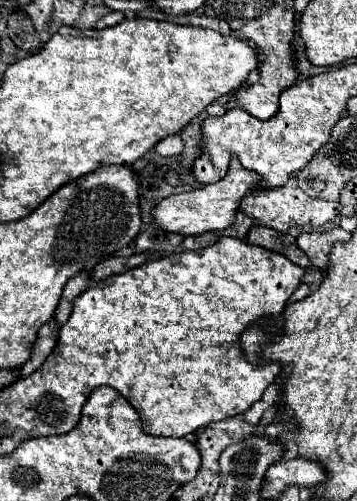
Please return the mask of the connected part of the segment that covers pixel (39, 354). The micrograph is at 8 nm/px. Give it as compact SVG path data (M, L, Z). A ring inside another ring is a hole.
M49 321L45 327L39 329L37 341L33 343L33 349L31 349L31 357L23 365L23 369L19 369L19 377L27 377L27 375L31 375L33 371L37 371L43 365L43 359L51 354L53 347L57 343L58 331L59 328L57 328L57 325L53 321ZM47 329L51 333L47 333Z

